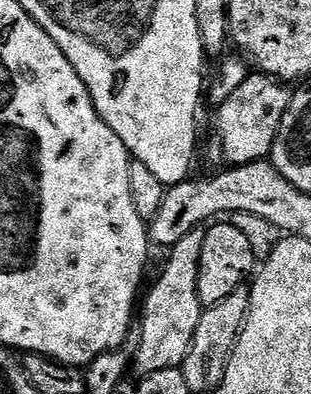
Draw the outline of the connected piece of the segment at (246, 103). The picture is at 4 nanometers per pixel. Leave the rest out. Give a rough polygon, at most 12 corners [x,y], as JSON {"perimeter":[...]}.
{"perimeter":[[251,73],[218,106],[227,164],[269,156],[292,98]]}

